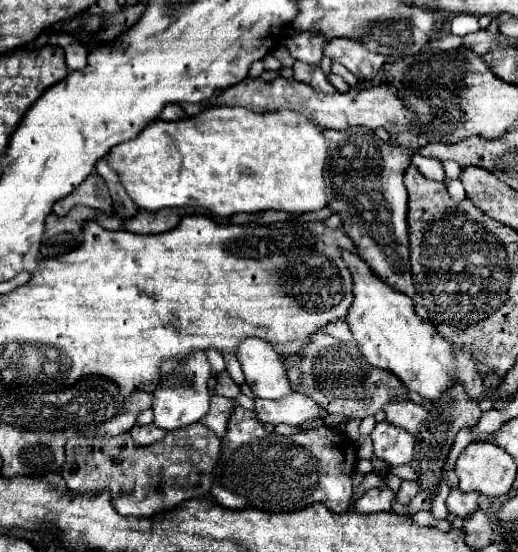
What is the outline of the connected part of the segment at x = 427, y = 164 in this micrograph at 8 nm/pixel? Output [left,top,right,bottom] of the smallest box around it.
[413,153,447,183]

